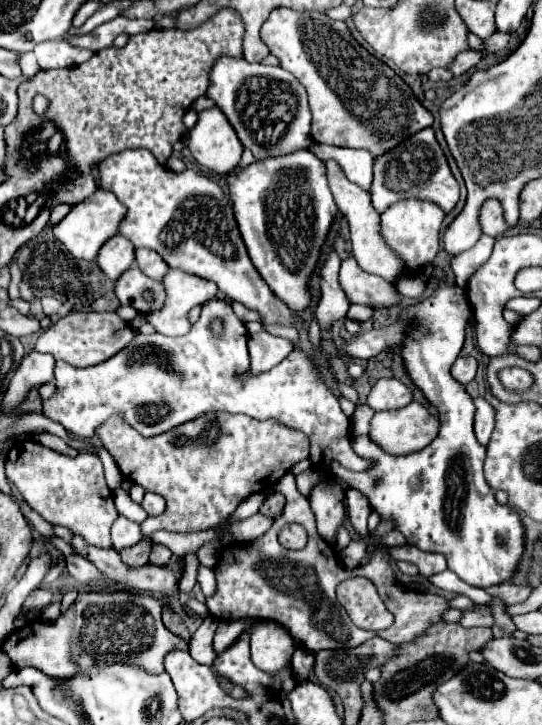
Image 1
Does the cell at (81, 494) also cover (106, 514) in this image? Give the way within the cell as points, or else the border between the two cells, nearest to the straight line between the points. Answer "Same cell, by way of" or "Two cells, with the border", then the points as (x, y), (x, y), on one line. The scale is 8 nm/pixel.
Same cell, by way of (91, 508)

